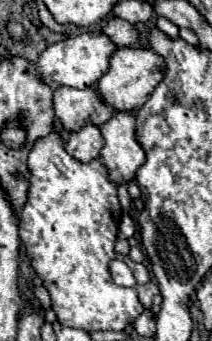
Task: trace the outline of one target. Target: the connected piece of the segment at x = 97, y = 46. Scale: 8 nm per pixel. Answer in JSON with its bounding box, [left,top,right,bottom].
[38,32,116,88]

